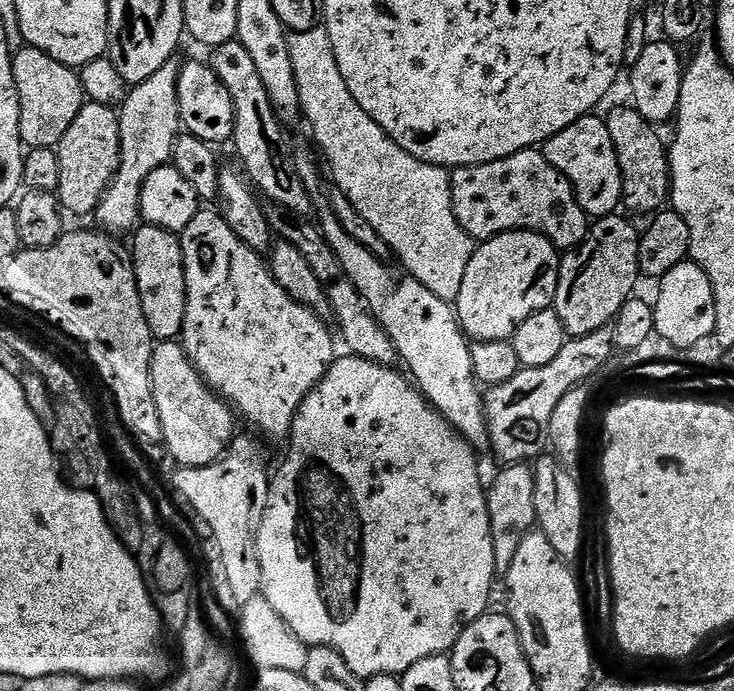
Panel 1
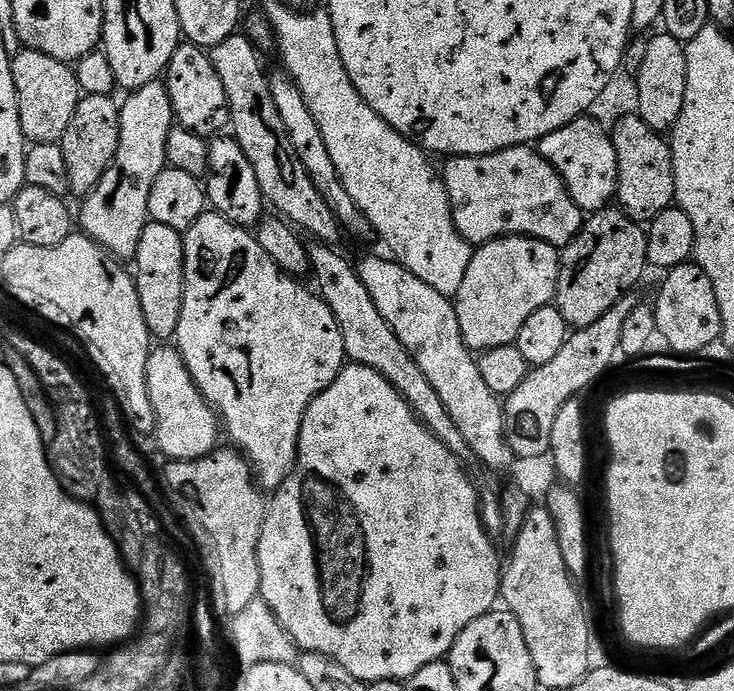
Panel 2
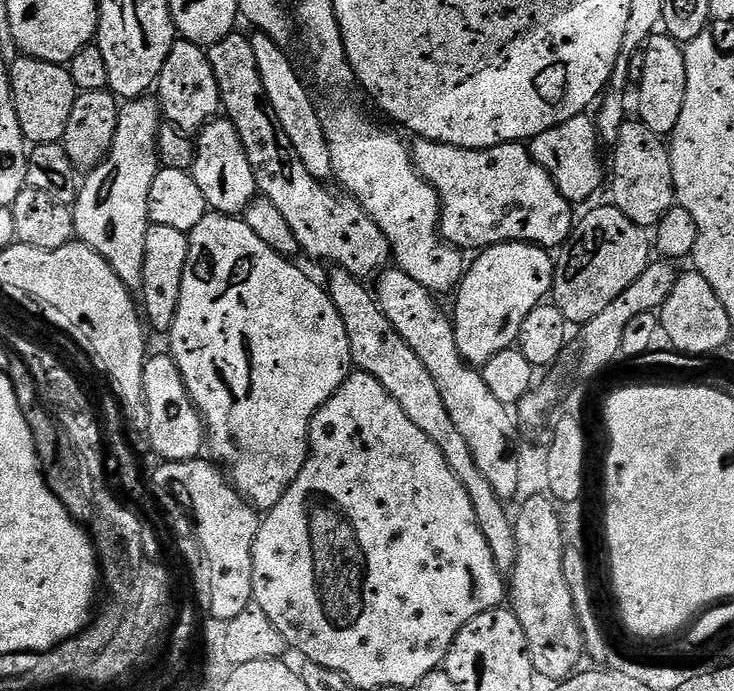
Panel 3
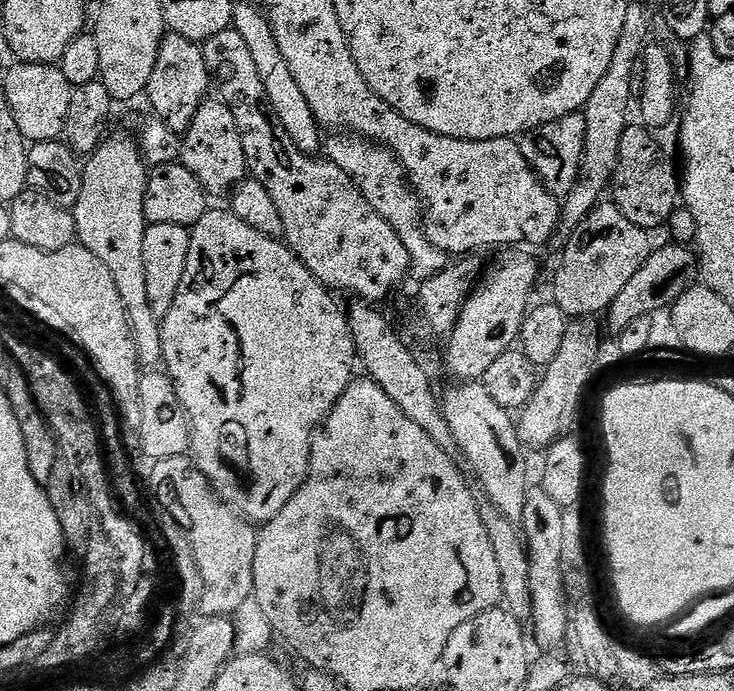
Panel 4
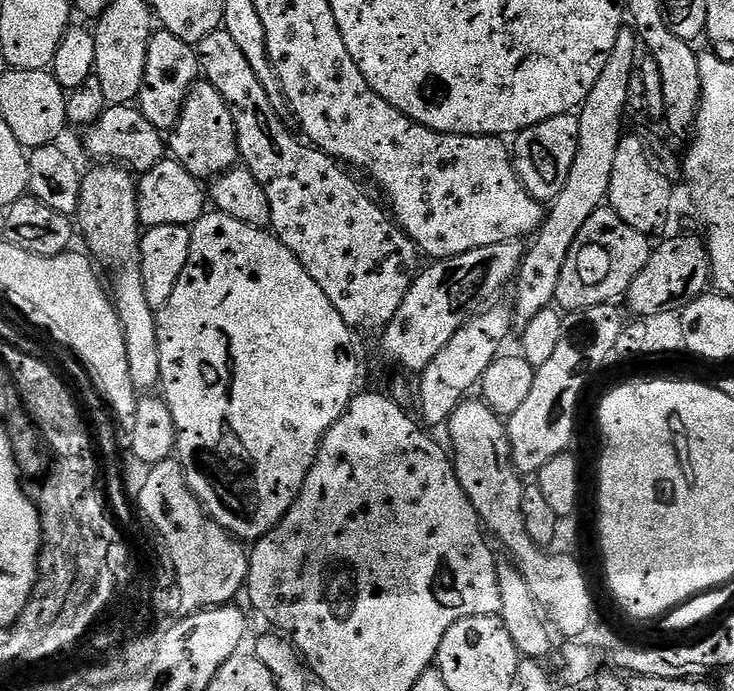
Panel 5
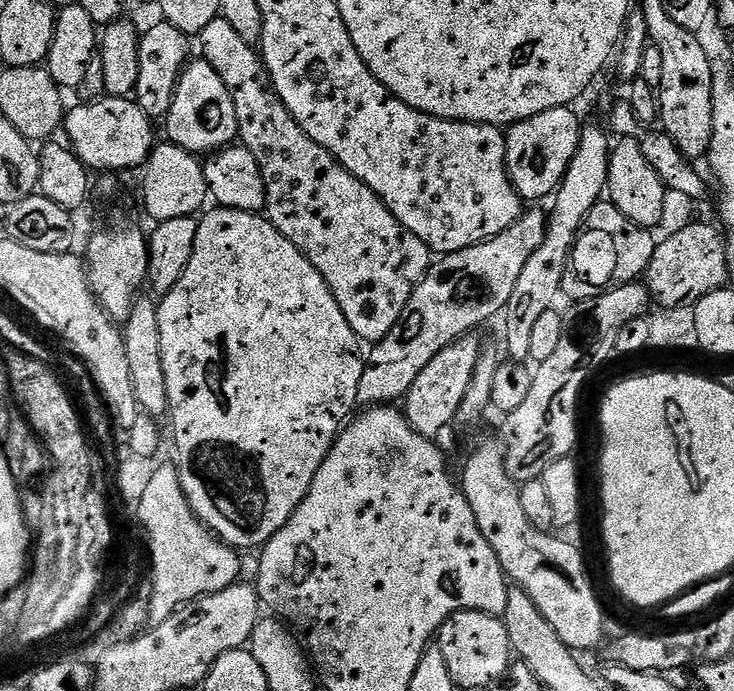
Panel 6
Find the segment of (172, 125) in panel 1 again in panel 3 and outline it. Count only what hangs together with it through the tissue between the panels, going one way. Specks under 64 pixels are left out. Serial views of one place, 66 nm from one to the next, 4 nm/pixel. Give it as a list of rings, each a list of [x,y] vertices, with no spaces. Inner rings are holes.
[[[141,98],[120,104],[118,126],[114,130],[114,142],[106,154],[106,158],[97,168],[91,169],[88,176],[83,177],[76,193],[76,202],[71,205],[76,236],[79,243],[90,246],[106,262],[110,262],[110,270],[122,278],[122,282],[130,290],[140,290],[144,287],[144,267],[146,266],[146,234],[148,233],[148,211],[150,210],[150,185],[160,173],[162,167],[158,154],[158,134],[162,123],[160,105],[155,99]]]

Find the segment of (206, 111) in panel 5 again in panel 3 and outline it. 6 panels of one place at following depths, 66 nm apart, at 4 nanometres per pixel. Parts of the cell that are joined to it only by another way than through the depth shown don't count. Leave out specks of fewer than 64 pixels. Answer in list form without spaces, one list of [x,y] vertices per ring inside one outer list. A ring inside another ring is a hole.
[[[227,118],[211,120],[194,140],[196,157],[191,166],[194,182],[202,189],[209,209],[222,216],[239,217],[250,206],[250,202],[258,195],[254,170],[250,166],[250,158],[246,158],[246,150],[242,146],[242,138],[238,138],[238,130]]]

